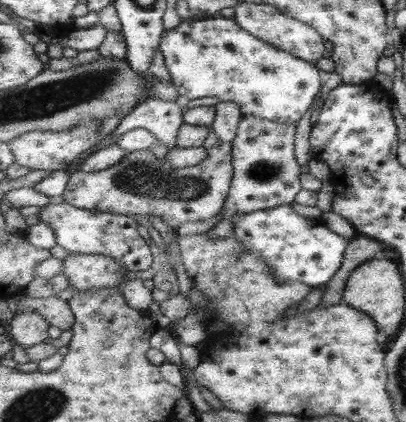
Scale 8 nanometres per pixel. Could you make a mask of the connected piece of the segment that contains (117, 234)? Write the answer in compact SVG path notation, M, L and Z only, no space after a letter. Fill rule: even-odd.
M56 201L41 208L37 214L39 221L53 227L57 243L69 254L103 254L123 262L131 271L145 271L154 264L152 245L143 236L143 230L135 217L109 212L79 209L78 206Z

